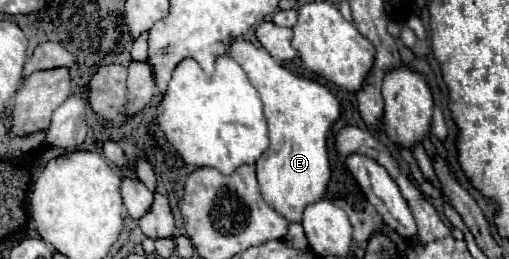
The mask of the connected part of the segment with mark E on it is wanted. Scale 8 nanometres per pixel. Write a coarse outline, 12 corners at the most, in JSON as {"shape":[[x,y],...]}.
{"shape":[[264,47],[228,55],[262,97],[270,147],[260,193],[288,223],[331,177],[326,138],[340,117],[328,87]]}

